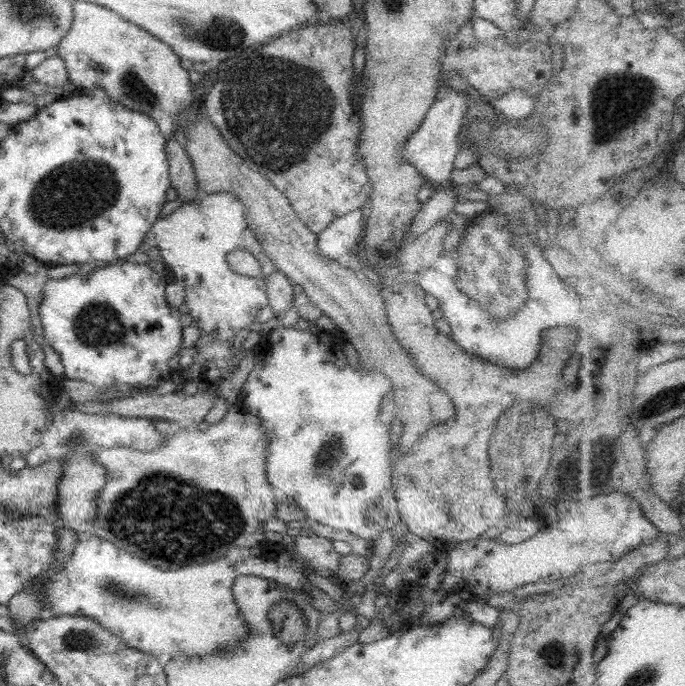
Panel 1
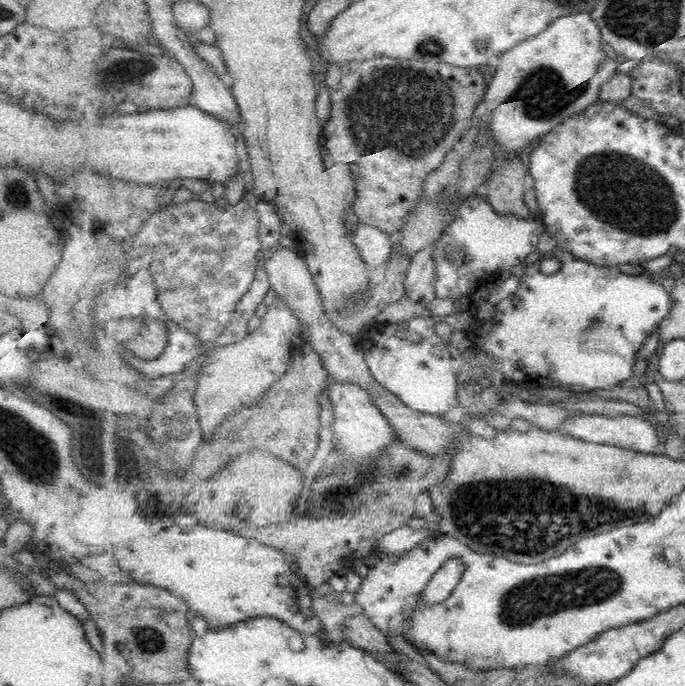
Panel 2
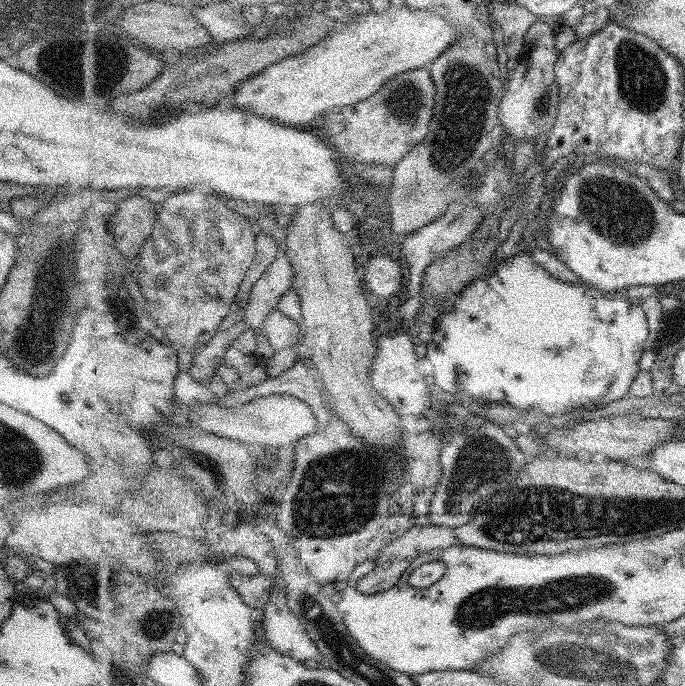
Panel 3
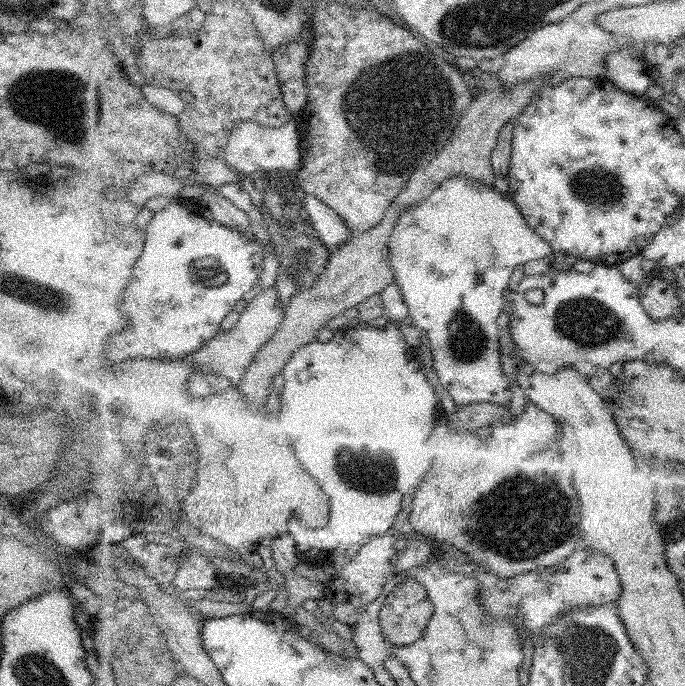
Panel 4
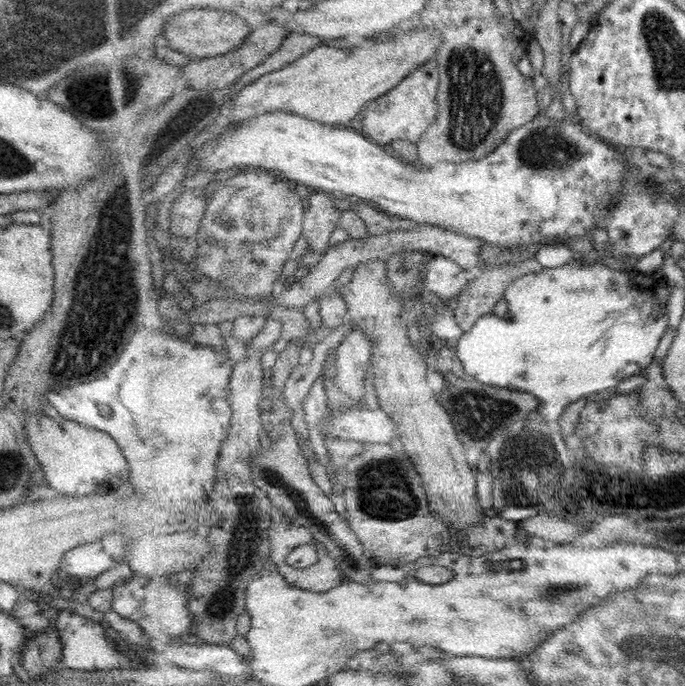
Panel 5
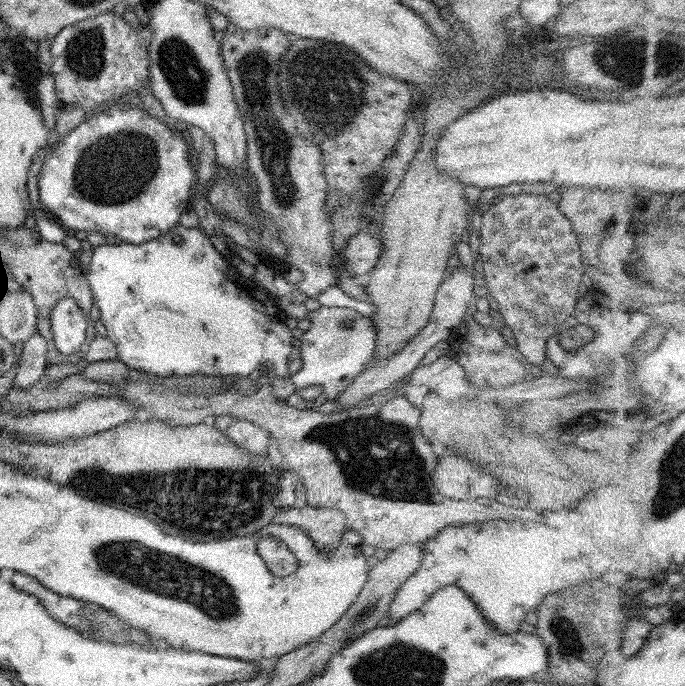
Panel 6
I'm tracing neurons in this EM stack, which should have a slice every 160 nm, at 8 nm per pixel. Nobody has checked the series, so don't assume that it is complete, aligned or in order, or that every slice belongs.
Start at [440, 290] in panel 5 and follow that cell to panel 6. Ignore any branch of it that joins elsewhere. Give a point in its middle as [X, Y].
[361, 250]

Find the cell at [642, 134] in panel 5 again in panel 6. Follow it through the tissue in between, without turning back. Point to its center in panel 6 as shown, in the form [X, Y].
[99, 61]

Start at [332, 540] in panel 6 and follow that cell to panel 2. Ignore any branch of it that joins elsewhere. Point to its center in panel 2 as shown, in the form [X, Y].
[402, 541]

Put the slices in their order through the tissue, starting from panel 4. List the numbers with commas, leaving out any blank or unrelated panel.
4, 1, 2, 6, 3, 5

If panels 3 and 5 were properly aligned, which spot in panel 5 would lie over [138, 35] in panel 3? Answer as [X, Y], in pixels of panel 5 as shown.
[165, 40]

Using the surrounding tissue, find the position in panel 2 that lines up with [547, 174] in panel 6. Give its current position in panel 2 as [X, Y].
[176, 180]

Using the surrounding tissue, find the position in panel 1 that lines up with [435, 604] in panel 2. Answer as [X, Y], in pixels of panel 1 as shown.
[260, 609]

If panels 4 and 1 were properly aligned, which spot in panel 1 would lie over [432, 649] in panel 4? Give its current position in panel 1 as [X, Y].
[259, 647]

